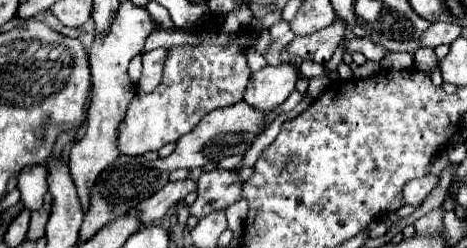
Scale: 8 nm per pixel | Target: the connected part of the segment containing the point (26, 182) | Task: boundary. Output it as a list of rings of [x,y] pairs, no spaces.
[[[35,165],[33,169],[23,169],[19,173],[17,189],[21,193],[21,203],[29,211],[37,211],[43,205],[43,195],[47,193],[47,167]]]

